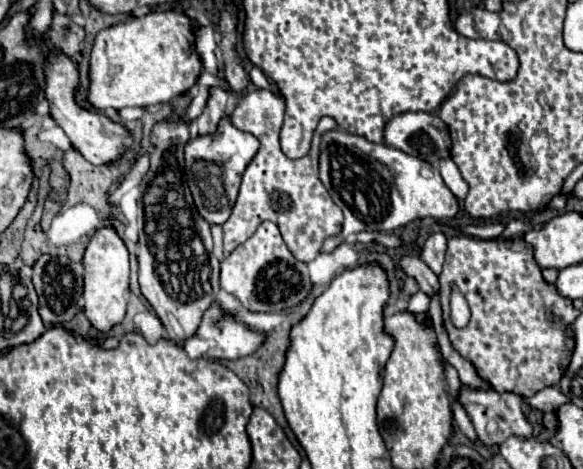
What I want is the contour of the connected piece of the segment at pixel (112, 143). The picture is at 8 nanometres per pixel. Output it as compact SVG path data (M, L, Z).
M52 54L48 60L48 72L46 72L46 100L50 102L50 116L66 132L72 146L88 162L96 166L104 166L104 162L116 162L116 158L122 158L132 148L132 136L122 124L110 120L108 116L78 106L76 102L78 86L80 86L80 74L74 62L66 56Z

